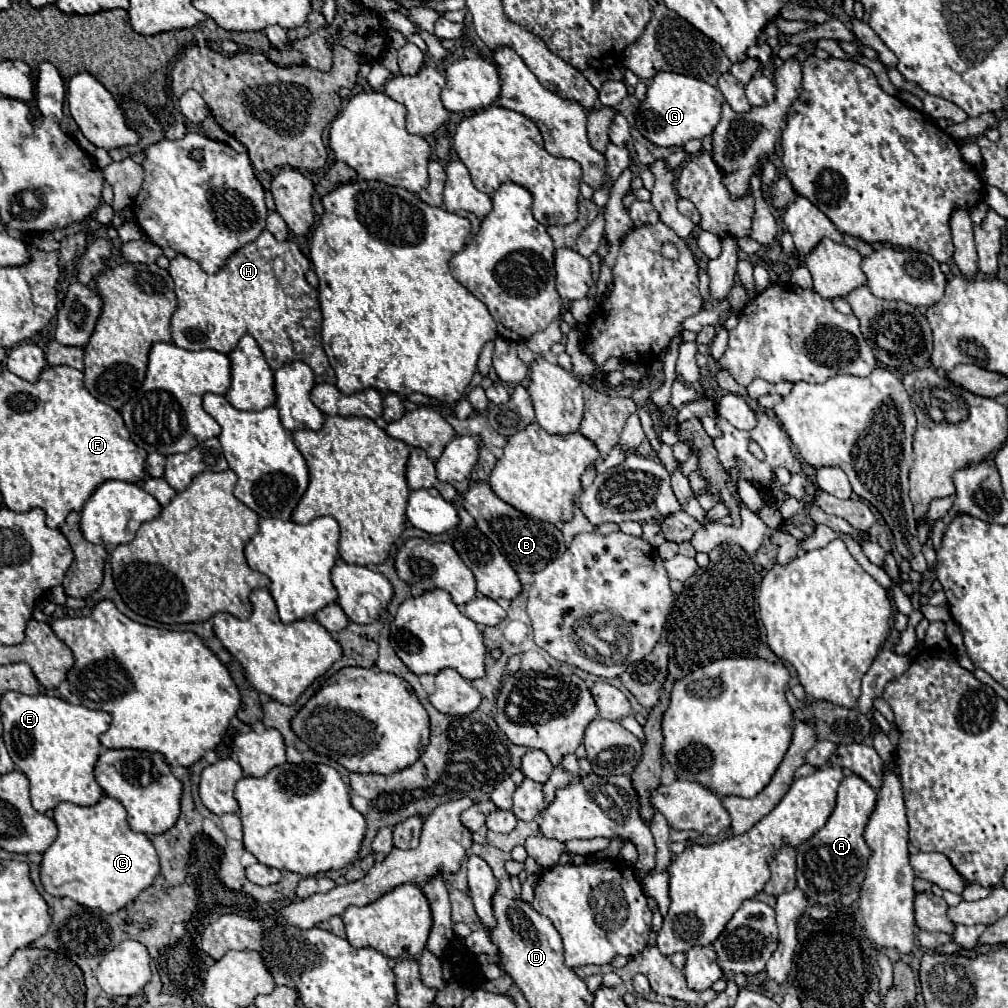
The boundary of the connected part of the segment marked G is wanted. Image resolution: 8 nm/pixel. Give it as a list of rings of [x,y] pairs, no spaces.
[[[658,73],[648,83],[646,101],[640,103],[636,113],[638,131],[660,147],[682,147],[690,139],[702,139],[714,131],[720,121],[724,97],[706,81],[680,75],[680,73]]]

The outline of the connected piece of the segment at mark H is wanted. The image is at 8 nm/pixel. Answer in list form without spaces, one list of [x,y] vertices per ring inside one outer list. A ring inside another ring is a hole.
[[[262,231],[260,237],[246,247],[238,249],[228,263],[214,275],[208,275],[200,269],[200,265],[186,255],[178,255],[170,261],[170,275],[176,285],[178,309],[172,315],[172,341],[190,351],[214,349],[220,353],[232,353],[242,335],[252,335],[260,345],[268,365],[276,371],[292,361],[304,361],[314,371],[316,383],[336,383],[334,369],[328,363],[328,357],[322,349],[320,337],[320,303],[316,299],[316,289],[308,285],[306,271],[310,269],[310,261],[302,255],[294,241],[276,241],[270,231]]]

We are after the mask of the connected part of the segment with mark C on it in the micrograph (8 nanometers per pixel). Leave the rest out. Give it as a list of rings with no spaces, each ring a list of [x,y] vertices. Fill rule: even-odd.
[[[104,797],[92,807],[60,803],[54,809],[54,821],[58,825],[58,837],[44,853],[40,865],[42,885],[54,897],[70,897],[84,907],[100,909],[104,913],[116,913],[126,903],[132,903],[144,889],[148,889],[160,873],[160,859],[152,841],[144,833],[134,833],[128,827],[124,805],[112,797]]]

